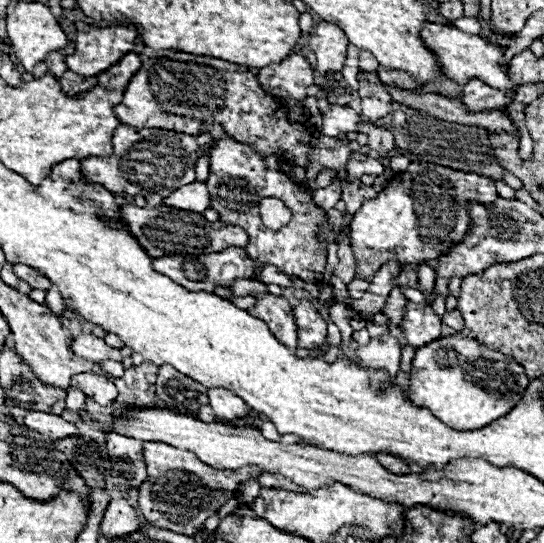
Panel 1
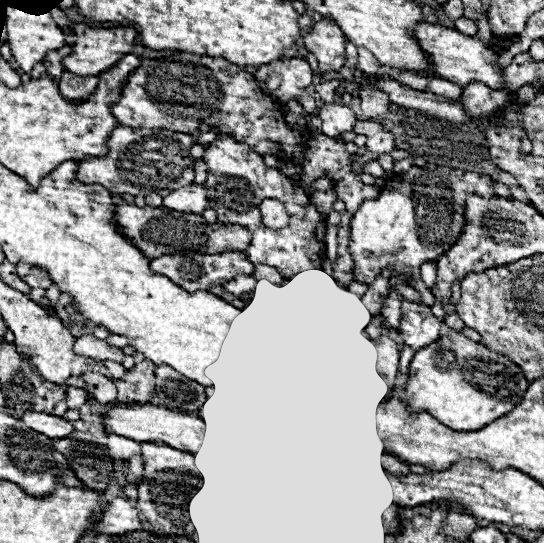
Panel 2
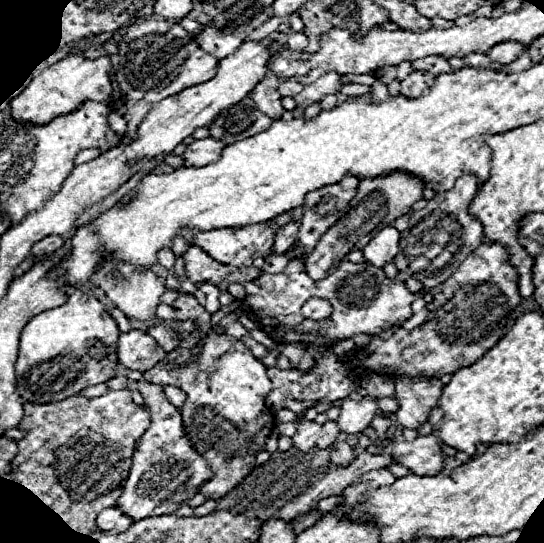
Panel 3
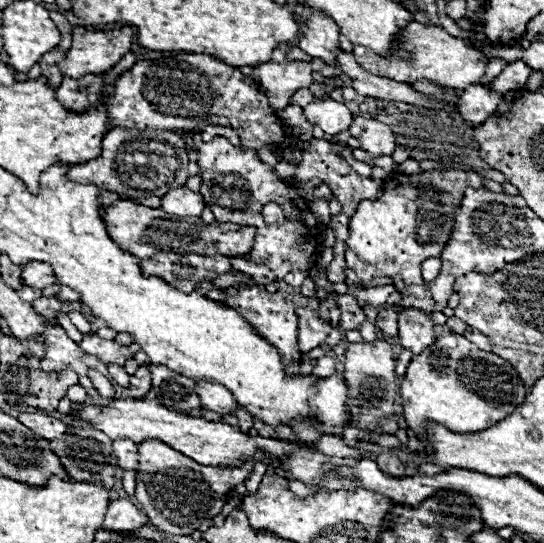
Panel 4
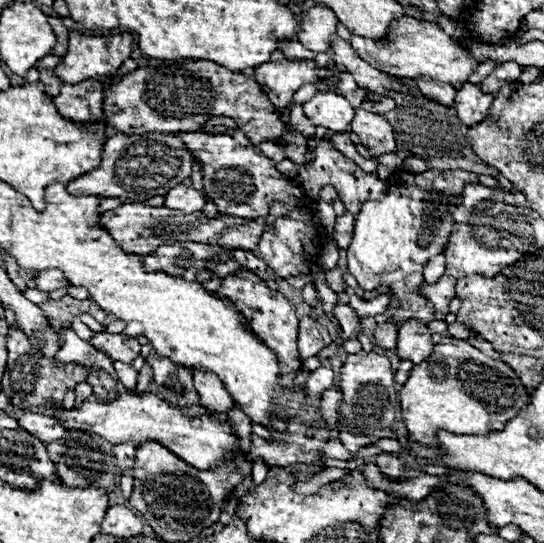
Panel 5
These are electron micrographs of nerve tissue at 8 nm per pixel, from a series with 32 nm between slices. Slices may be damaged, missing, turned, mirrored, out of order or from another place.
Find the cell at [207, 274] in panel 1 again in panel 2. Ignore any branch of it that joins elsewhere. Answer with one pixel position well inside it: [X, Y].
[193, 273]

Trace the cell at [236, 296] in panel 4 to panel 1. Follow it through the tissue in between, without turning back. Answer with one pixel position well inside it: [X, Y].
[275, 311]

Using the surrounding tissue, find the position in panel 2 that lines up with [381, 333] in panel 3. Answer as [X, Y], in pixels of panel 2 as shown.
[253, 148]

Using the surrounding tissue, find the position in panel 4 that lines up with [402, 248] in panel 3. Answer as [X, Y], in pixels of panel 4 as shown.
[173, 184]

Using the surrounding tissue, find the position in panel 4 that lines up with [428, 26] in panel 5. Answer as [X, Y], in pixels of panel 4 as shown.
[432, 32]

